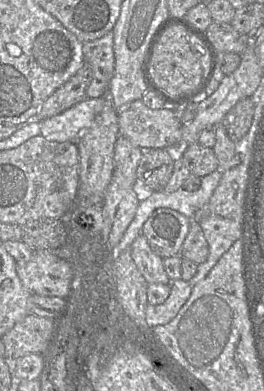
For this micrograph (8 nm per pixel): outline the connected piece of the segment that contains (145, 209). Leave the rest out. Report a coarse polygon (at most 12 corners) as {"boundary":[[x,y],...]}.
{"boundary":[[222,173],[201,178],[196,191],[152,192],[139,202],[118,244],[118,256],[141,234],[158,208],[192,218],[208,202]]}

